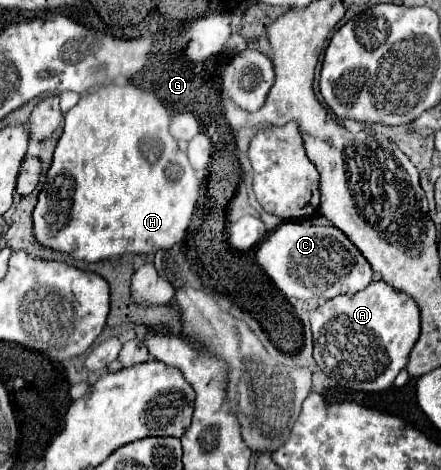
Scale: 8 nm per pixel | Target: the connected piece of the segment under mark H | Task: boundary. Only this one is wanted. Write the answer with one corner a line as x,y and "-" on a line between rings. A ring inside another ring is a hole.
106,85
80,97
64,117
64,133
32,211
36,241
88,263
172,249
188,229
200,181
168,133
166,107
134,85

